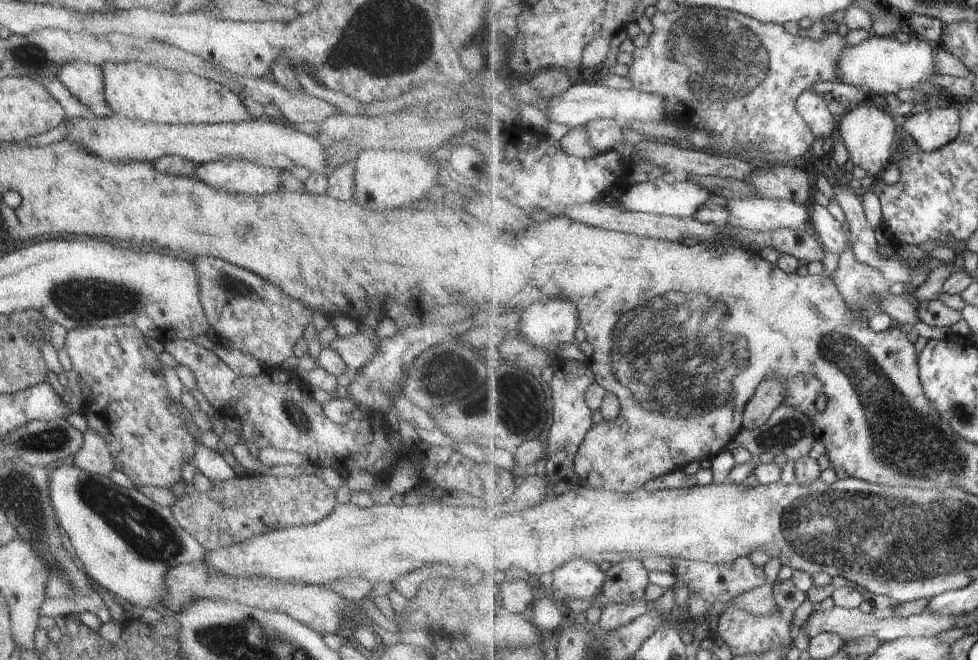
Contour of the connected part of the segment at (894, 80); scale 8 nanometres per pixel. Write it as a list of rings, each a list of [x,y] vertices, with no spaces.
[[[870,34],[866,40],[846,46],[838,58],[838,78],[857,89],[868,90],[870,95],[895,94],[926,82],[929,76],[939,75],[935,68],[934,46],[921,37],[913,36],[909,43],[901,44],[893,37]]]

